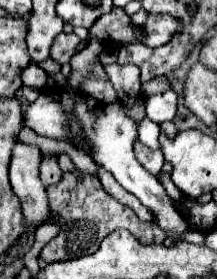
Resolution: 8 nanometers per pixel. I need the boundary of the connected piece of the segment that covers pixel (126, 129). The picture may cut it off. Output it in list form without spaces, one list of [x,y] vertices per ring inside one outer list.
[[[76,100],[76,118],[82,122],[82,128],[84,128],[84,136],[86,140],[92,144],[92,158],[96,164],[102,164],[108,172],[114,174],[114,178],[118,180],[118,184],[132,192],[154,216],[154,224],[160,226],[160,230],[166,232],[166,236],[174,242],[182,242],[182,236],[186,236],[192,228],[186,220],[186,216],[180,212],[178,204],[166,194],[166,190],[162,188],[162,184],[158,182],[156,176],[148,174],[134,158],[134,152],[132,152],[132,146],[134,146],[134,140],[138,138],[138,126],[134,124],[132,118],[128,118],[120,106],[120,102],[114,102],[114,104],[108,104],[104,106],[102,114],[92,114],[86,110],[86,104],[82,100]]]

